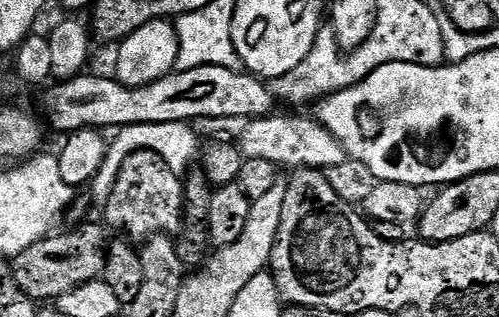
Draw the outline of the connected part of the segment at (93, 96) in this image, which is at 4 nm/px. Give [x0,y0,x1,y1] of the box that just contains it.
[46,67,276,133]

